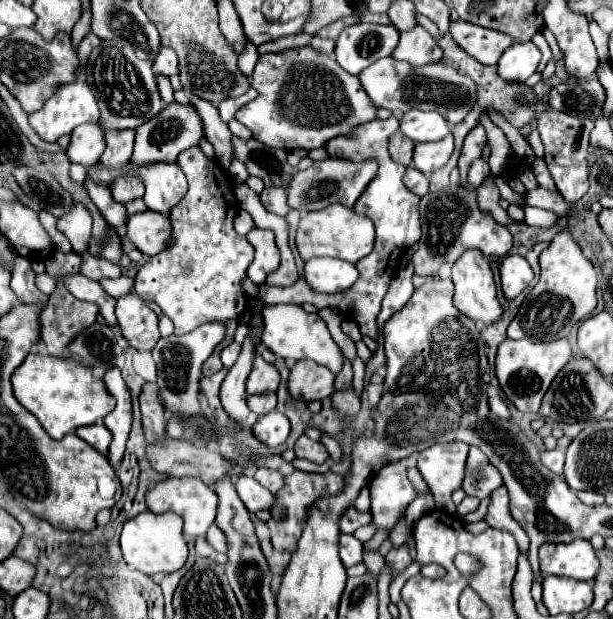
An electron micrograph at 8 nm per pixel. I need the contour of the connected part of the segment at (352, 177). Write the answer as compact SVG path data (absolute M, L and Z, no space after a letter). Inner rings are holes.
M327 158L323 162L315 162L311 168L301 170L293 176L289 190L287 190L287 204L289 208L297 208L297 210L323 210L329 204L343 204L347 208L353 208L353 204L357 202L357 198L361 196L361 192L367 188L367 184L373 180L377 172L377 164L375 162L363 162L363 164L353 164L349 160L341 160L341 158Z

